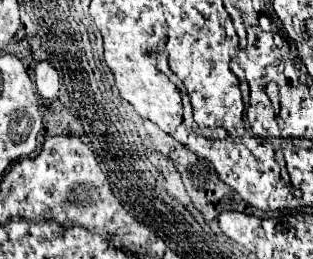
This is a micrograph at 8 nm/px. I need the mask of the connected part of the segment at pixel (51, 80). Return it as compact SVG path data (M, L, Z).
M36 64L34 66L34 84L36 84L38 92L42 94L42 98L54 100L60 89L59 73L56 72L56 68L38 68L38 64Z

